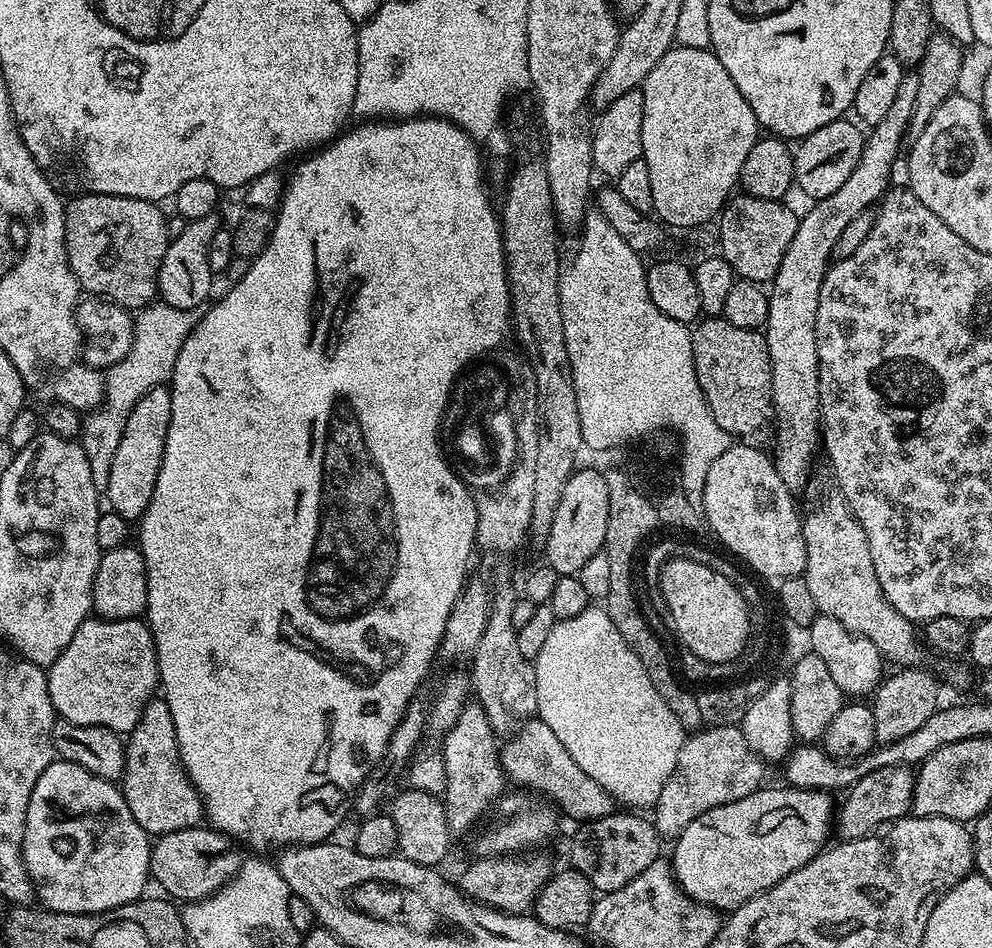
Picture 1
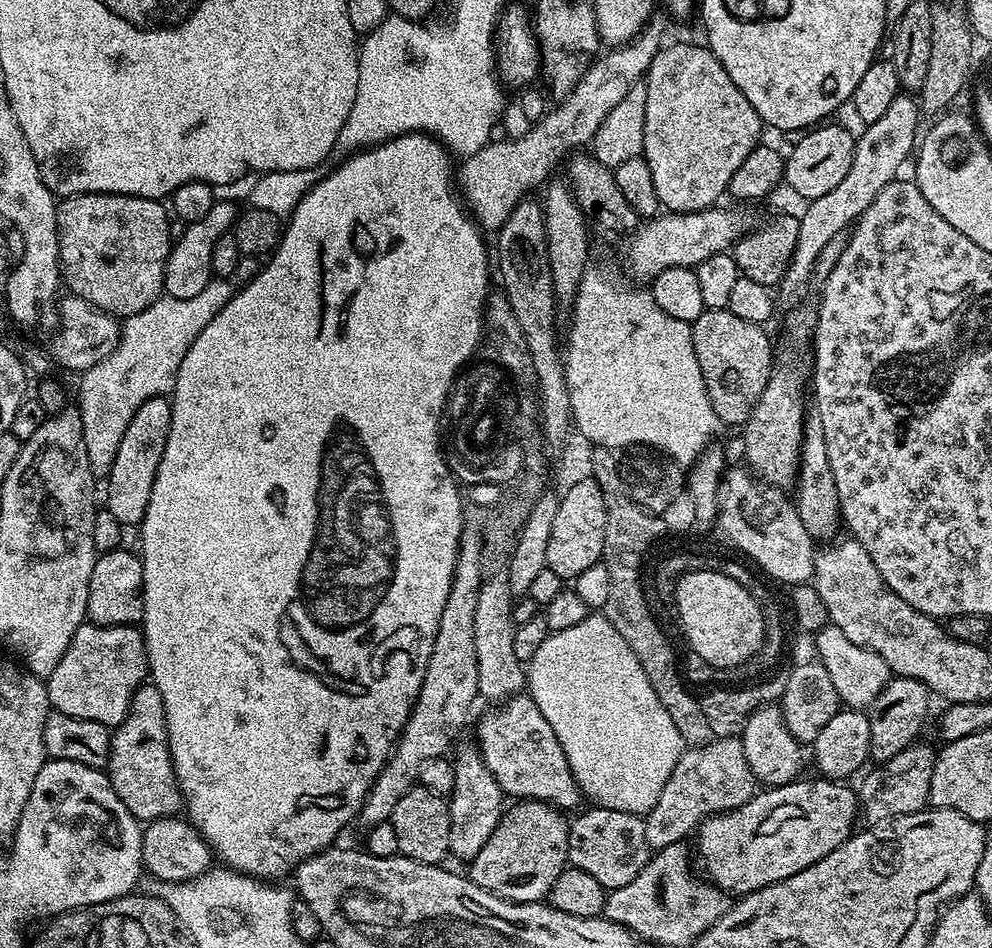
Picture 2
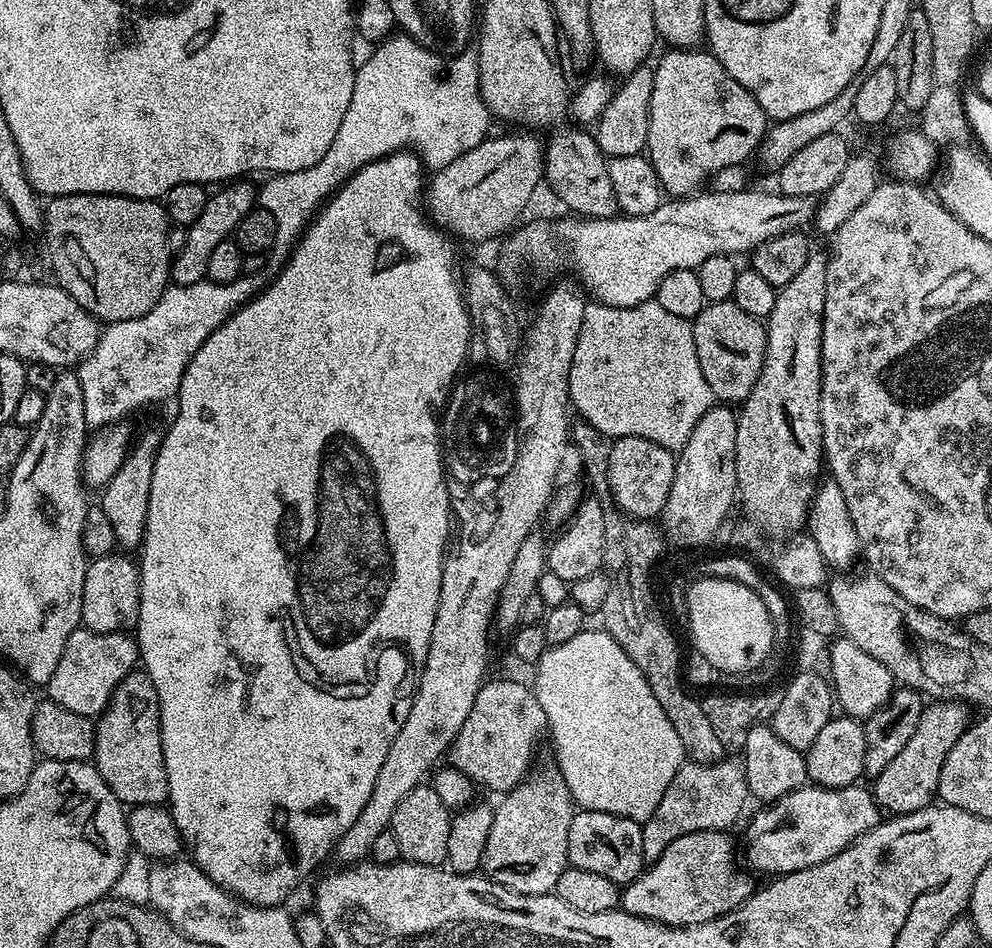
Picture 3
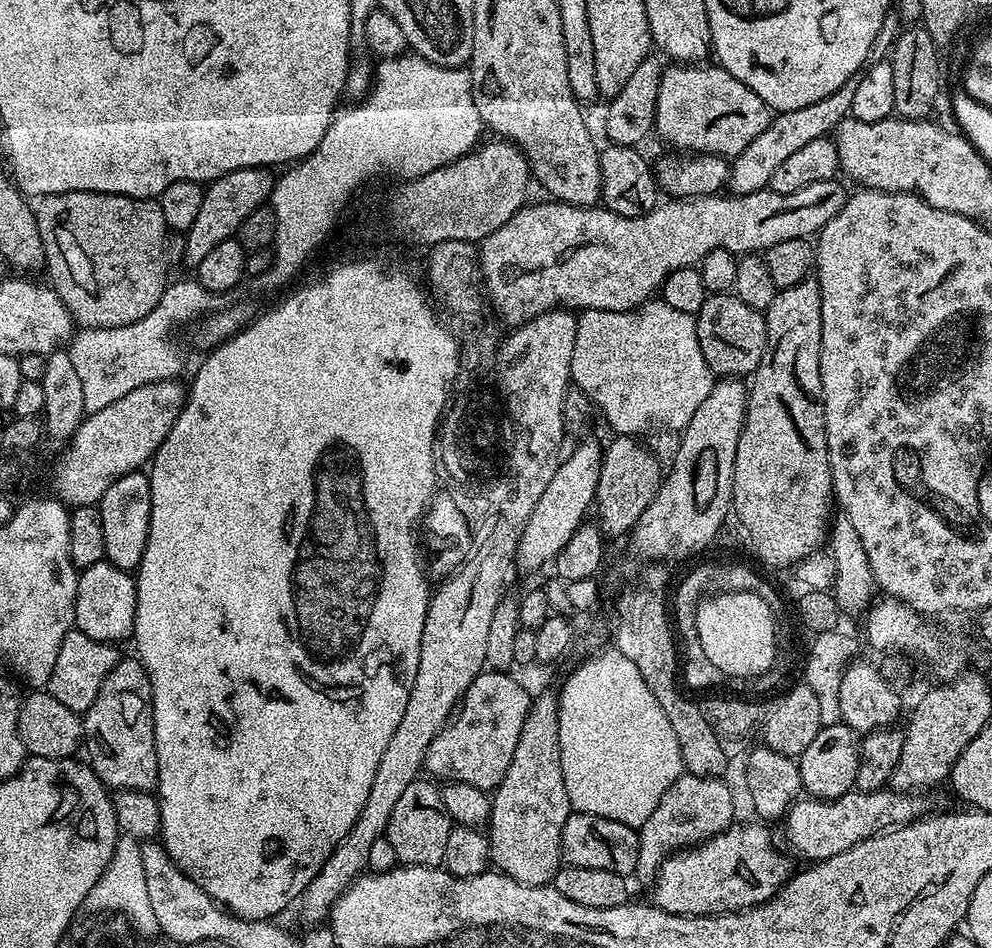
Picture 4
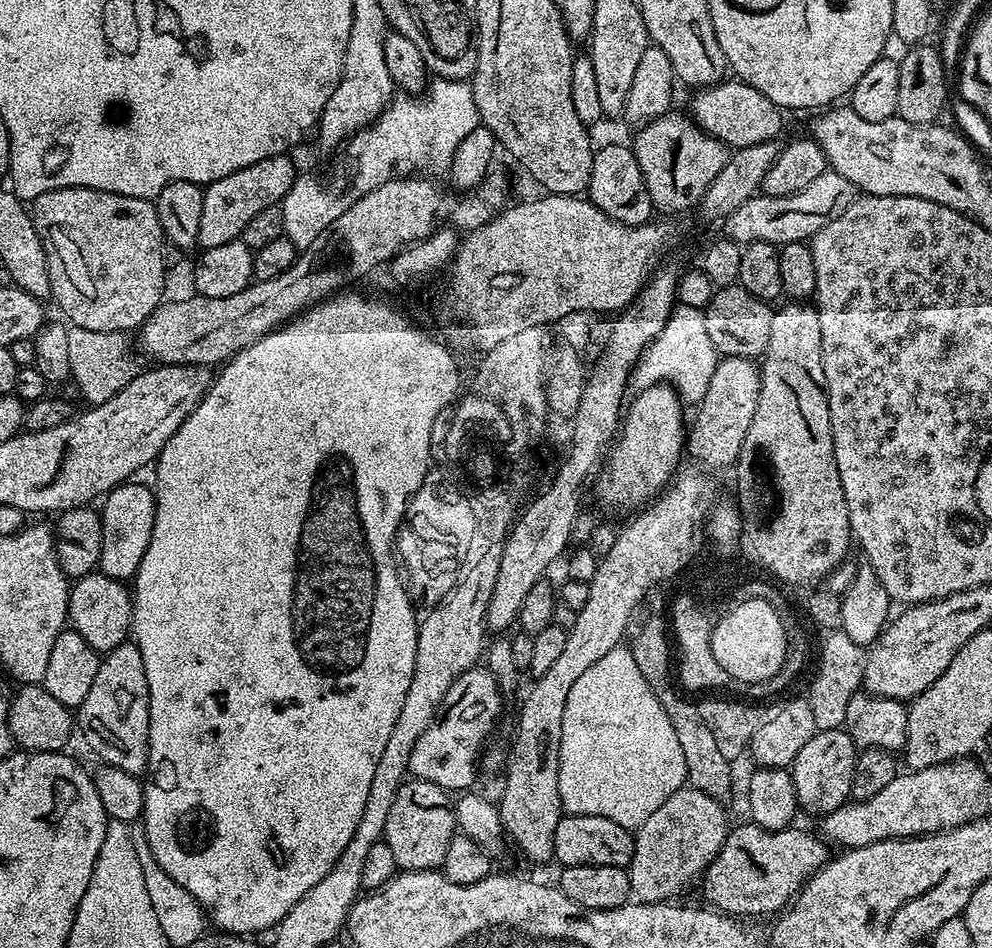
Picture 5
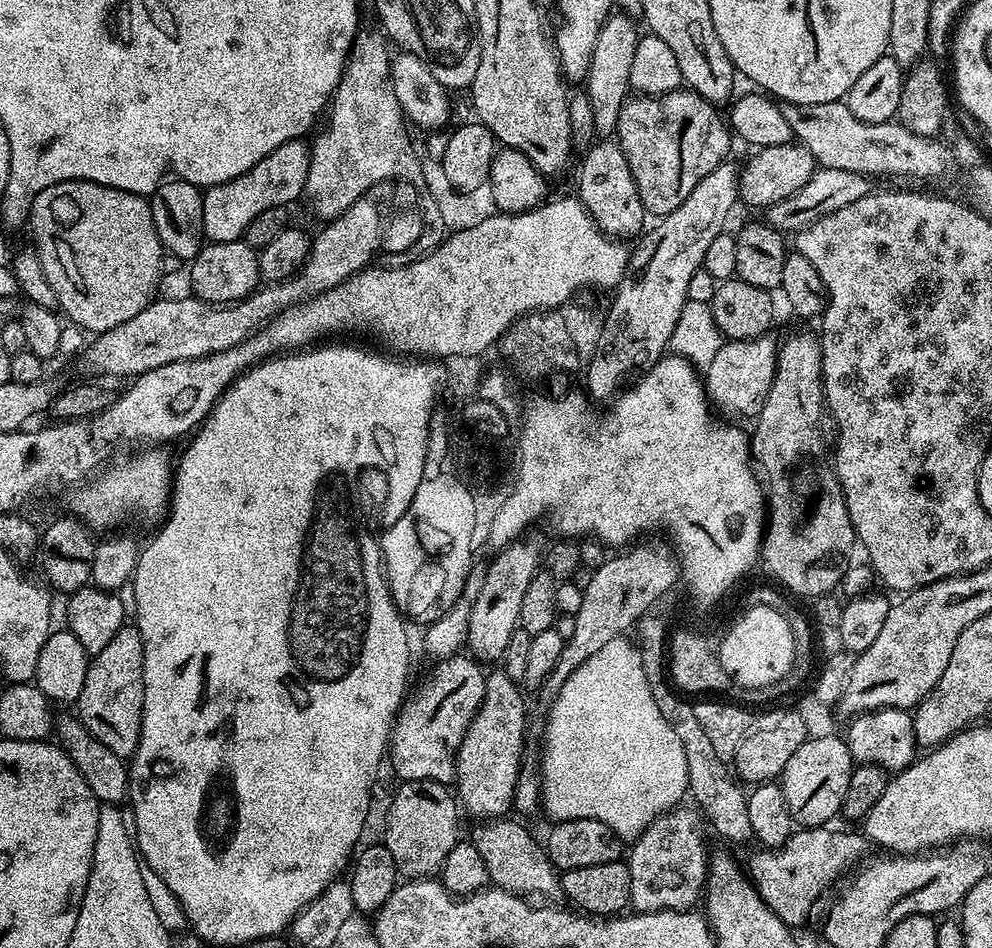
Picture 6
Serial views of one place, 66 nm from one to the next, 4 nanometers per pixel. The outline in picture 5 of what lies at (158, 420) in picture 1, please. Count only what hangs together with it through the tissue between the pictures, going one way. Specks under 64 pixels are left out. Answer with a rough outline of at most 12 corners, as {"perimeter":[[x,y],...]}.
{"perimeter":[[153,489],[103,497],[99,571],[131,581],[154,530]]}

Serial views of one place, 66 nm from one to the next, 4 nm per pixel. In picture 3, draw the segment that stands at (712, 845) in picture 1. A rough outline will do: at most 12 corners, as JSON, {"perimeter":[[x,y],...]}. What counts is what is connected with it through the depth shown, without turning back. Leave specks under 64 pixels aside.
{"perimeter":[[805,786],[748,824],[751,871],[818,866],[881,823],[867,787]]}

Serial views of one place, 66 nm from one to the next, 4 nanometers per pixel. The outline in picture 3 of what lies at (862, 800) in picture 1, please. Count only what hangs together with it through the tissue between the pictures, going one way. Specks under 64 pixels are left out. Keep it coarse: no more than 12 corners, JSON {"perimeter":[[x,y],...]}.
{"perimeter":[[969,705],[925,707],[910,742],[871,781],[885,813],[933,803]]}

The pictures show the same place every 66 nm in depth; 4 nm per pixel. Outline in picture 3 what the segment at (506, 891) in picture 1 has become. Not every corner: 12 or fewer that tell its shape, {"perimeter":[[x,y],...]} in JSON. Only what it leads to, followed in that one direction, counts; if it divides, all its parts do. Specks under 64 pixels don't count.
{"perimeter":[[559,767],[499,797],[482,872],[555,893],[574,801]]}

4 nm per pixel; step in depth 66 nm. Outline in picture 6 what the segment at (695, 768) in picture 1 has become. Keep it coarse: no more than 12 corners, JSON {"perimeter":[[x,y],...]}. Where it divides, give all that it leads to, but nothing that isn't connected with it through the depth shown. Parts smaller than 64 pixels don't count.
{"perimeter":[[695,807],[631,841],[630,904],[682,912],[710,871]]}

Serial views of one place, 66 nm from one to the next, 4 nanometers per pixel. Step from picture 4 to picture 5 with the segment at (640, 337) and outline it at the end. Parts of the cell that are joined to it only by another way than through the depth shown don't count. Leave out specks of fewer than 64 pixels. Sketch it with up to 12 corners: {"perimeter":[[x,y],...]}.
{"perimeter":[[680,304],[637,362],[637,389],[667,384],[688,406],[718,353],[701,309]]}

